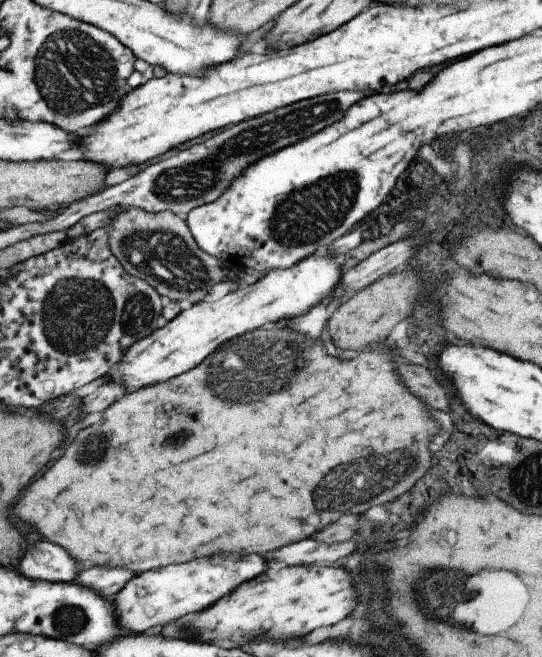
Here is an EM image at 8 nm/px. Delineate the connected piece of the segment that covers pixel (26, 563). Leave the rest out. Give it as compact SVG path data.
M38 542L32 550L30 546L18 564L20 574L32 580L48 582L72 582L80 572L78 562L68 556L68 552L50 542Z

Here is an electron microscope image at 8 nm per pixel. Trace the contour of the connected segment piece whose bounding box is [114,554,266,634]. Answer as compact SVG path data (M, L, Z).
M228 554L228 556L198 558L188 564L174 564L174 566L166 566L160 570L150 570L150 572L138 574L114 596L116 598L116 618L124 626L124 629L132 634L148 633L150 628L152 631L156 631L158 629L156 626L164 627L168 623L173 623L178 618L186 616L186 614L197 614L208 608L211 604L219 601L220 596L232 592L242 582L248 582L254 576L262 574L264 568L266 568L266 562L262 560L262 556L252 554L252 556L240 558L238 554Z

